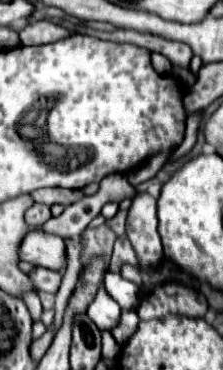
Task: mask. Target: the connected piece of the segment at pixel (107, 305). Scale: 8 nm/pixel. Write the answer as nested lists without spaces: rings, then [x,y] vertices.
[[[101,283],[101,285],[97,287],[97,293],[95,293],[93,301],[89,303],[87,311],[89,311],[91,321],[93,321],[99,329],[107,329],[107,331],[109,331],[111,327],[117,325],[121,307],[111,299],[111,295],[105,291],[105,285]]]

